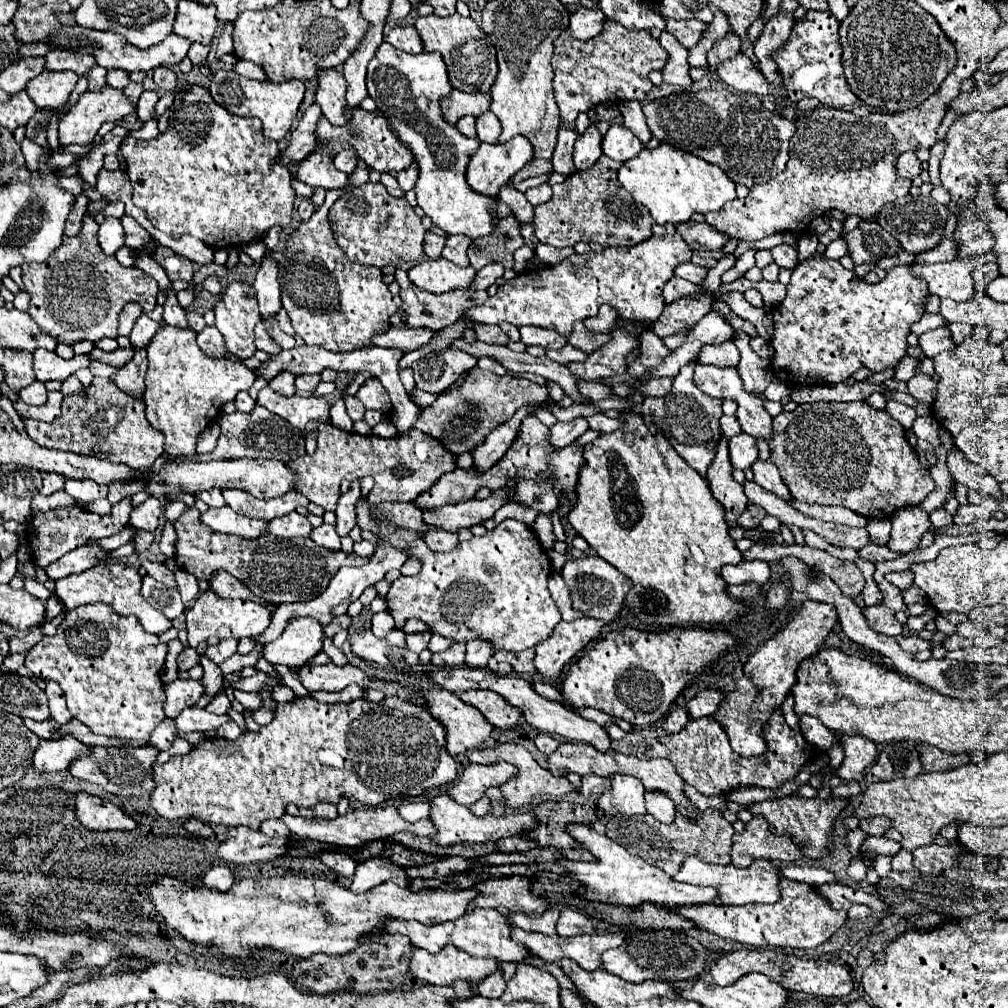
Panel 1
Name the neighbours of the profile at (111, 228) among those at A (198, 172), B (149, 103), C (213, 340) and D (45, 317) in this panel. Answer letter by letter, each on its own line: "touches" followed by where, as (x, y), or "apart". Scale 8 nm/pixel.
A: apart
B: apart
C: apart
D: touches (100, 245)

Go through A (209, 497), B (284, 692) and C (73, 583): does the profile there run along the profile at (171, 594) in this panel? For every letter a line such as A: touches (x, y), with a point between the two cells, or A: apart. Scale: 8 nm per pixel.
A: apart
B: apart
C: touches (150, 604)

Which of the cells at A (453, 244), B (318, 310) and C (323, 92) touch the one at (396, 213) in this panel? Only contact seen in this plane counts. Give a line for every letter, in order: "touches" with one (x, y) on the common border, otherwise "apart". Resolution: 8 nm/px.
A: apart
B: touches (336, 241)
C: apart

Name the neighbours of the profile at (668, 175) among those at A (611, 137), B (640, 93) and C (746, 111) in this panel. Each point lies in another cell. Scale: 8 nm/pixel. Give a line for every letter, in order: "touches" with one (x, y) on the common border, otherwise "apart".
A: touches (632, 157)
B: apart
C: touches (701, 158)

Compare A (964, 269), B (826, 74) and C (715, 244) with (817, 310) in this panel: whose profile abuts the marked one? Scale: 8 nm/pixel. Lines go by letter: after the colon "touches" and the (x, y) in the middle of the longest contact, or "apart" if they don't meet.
A: touches (919, 278)
B: apart
C: apart

